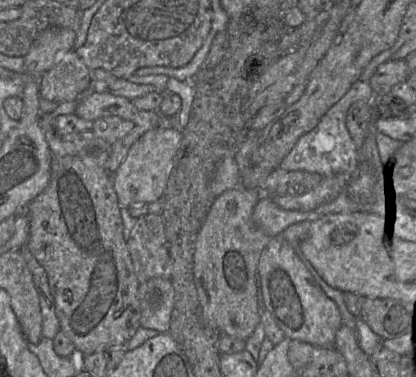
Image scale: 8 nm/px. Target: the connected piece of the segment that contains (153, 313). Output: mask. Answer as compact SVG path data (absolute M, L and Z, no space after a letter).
M153 277L138 287L141 327L168 332L174 306L174 288L169 278Z

